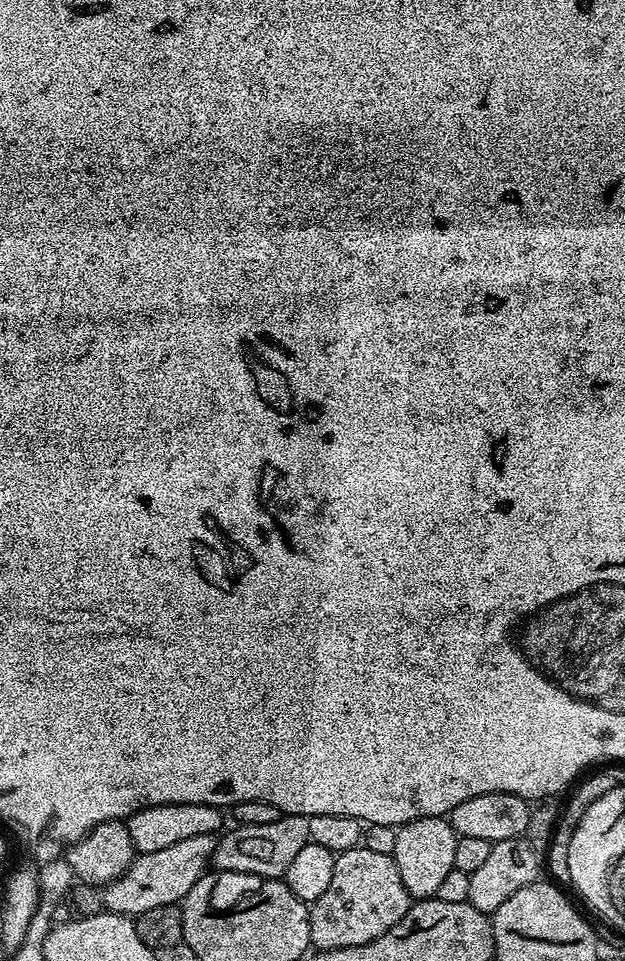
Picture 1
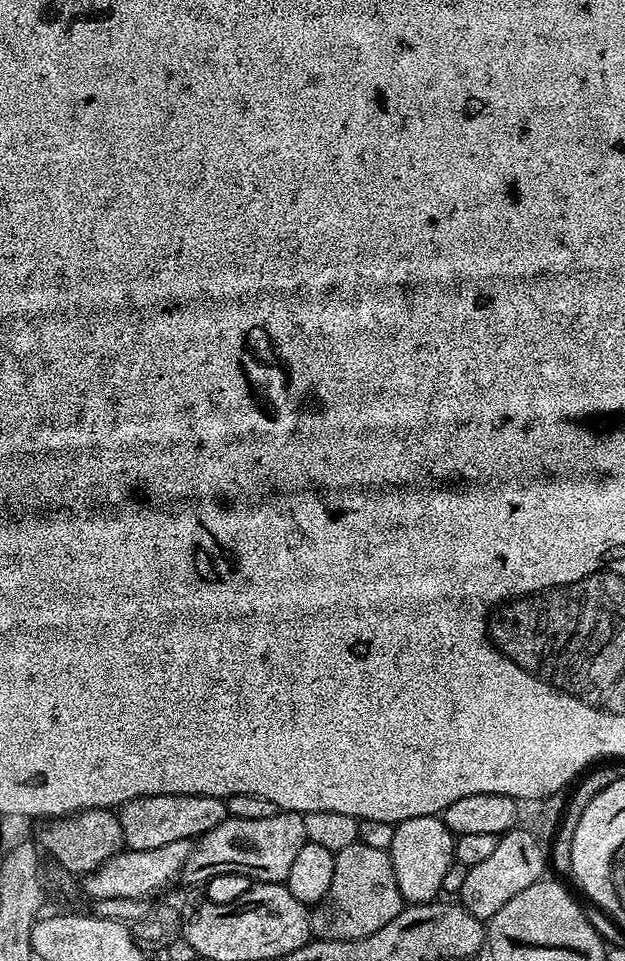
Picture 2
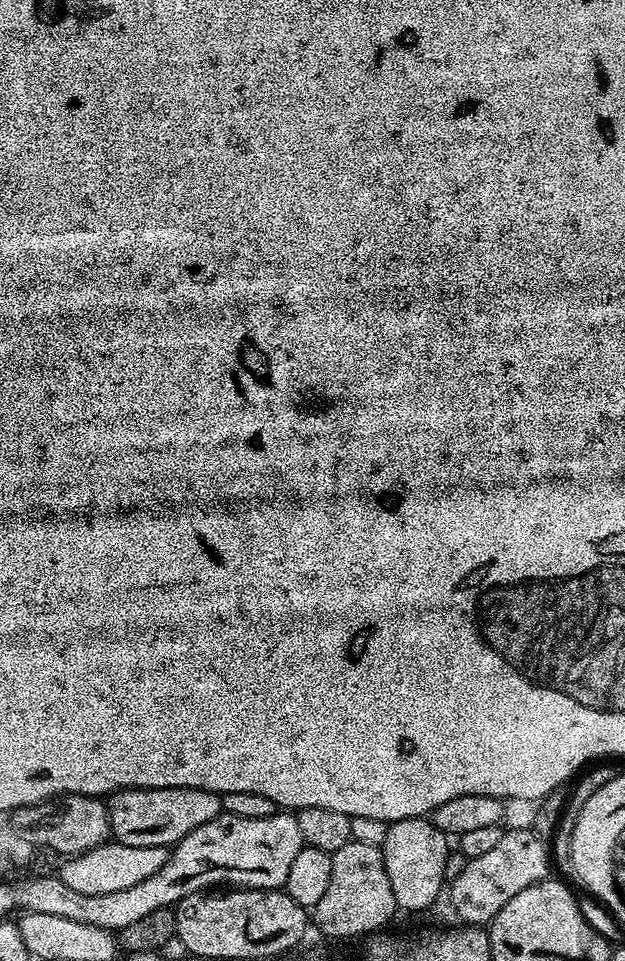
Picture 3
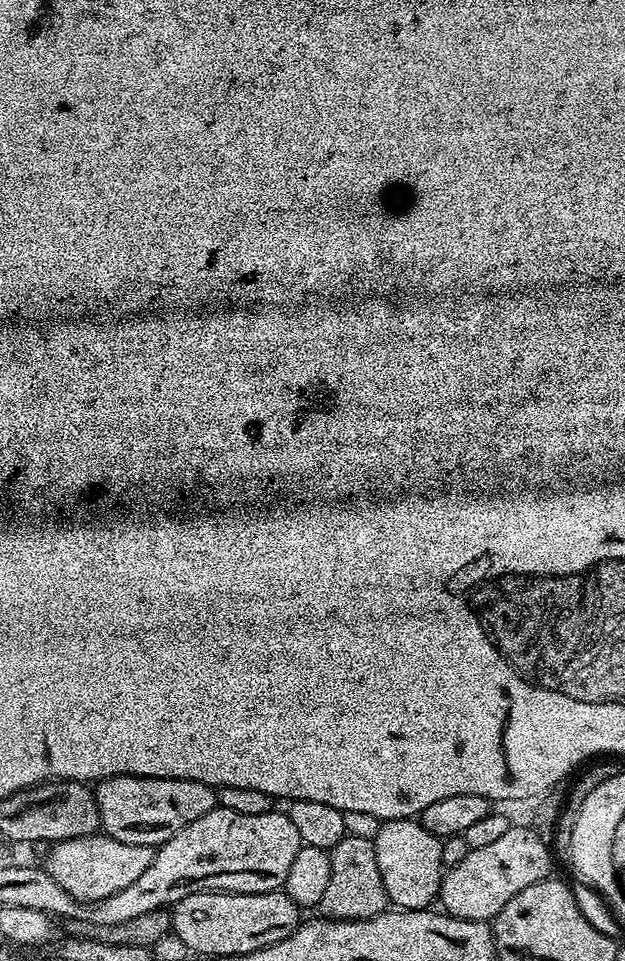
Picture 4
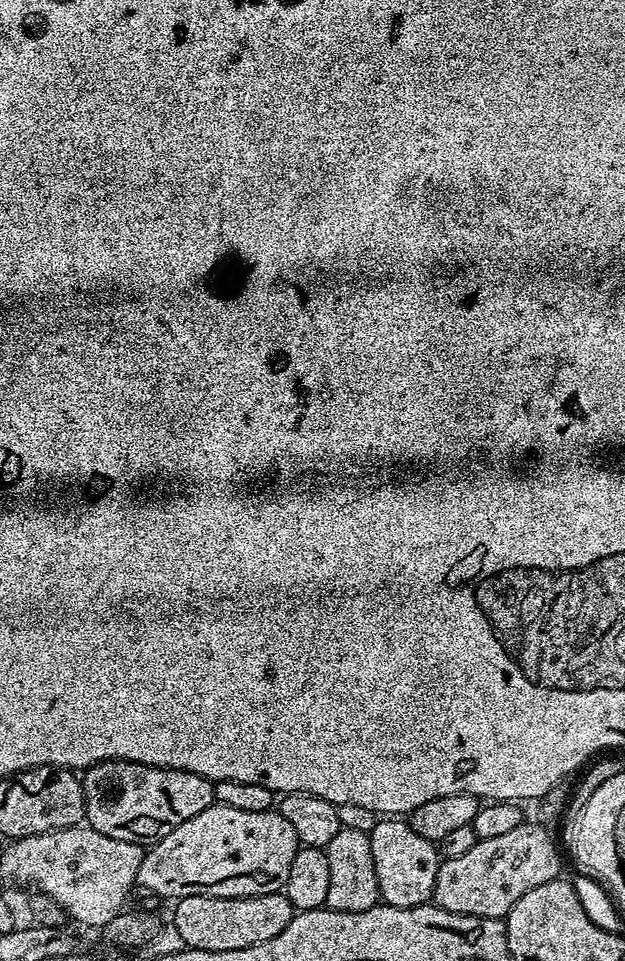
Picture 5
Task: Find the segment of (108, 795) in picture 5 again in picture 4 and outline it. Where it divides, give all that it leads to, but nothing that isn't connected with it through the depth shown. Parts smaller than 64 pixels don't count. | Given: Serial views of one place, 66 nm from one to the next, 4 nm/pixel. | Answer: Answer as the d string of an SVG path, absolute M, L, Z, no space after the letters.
M111 776L99 781L94 791L101 829L127 844L165 844L179 828L210 814L218 804L217 789L197 780L178 778Z

